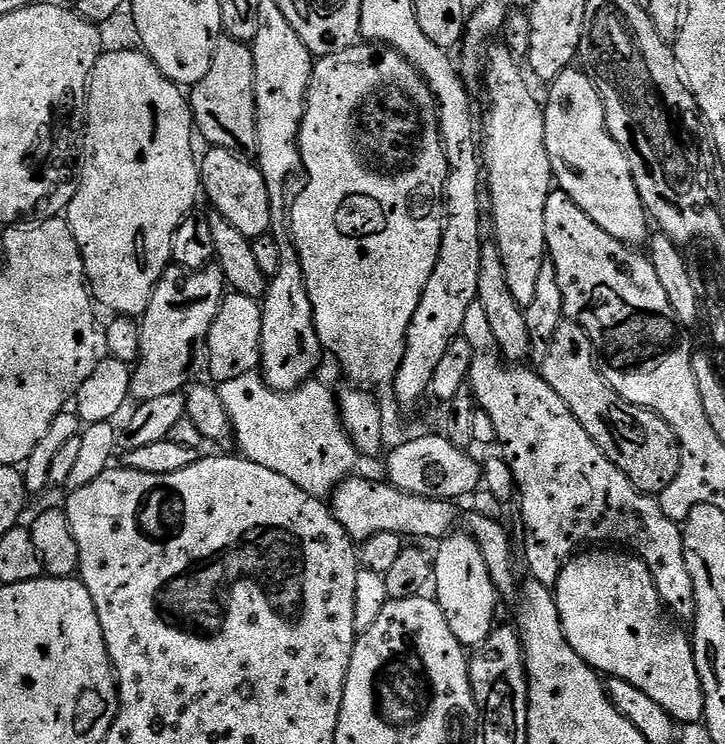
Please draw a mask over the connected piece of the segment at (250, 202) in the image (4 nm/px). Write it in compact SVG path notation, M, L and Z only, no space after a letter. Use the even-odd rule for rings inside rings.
M209 147L207 151L205 156L203 153L199 157L198 163L202 192L206 200L208 196L211 207L222 214L222 218L226 218L226 222L230 222L230 226L234 226L238 234L249 238L269 235L272 226L270 194L259 167L239 152L213 147Z

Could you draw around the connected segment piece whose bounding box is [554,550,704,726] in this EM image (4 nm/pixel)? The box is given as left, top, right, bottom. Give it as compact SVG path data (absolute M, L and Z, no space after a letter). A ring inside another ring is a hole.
M584 550L573 556L562 570L554 589L566 642L570 642L578 655L605 677L617 676L630 682L630 686L638 686L642 694L654 698L658 706L670 713L677 725L701 723L704 719L704 691L702 678L698 678L689 633L683 632L679 628L681 625L666 611L646 562L624 550L596 551L600 550Z

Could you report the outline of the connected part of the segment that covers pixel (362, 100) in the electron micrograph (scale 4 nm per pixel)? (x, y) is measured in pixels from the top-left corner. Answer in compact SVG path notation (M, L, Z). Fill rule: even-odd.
M361 42L355 44L350 50L319 57L312 65L312 81L308 87L308 105L304 108L304 121L300 127L300 153L304 163L304 188L292 201L290 209L290 219L292 222L292 237L296 243L296 249L300 255L300 265L306 274L306 290L310 294L310 306L314 310L314 322L316 323L316 333L320 339L321 349L325 353L333 352L336 360L340 363L340 368L352 379L351 383L356 386L367 386L376 390L379 384L391 385L398 374L398 366L402 366L402 354L404 353L404 343L406 342L406 330L410 330L410 318L414 318L414 310L418 310L418 302L422 302L422 290L426 290L426 282L430 282L430 274L434 274L434 266L438 262L438 254L442 246L444 237L444 217L446 215L446 205L444 202L444 187L448 177L448 159L444 153L444 140L440 137L440 110L430 86L425 82L424 75L412 65L402 53L394 48L389 48L379 42Z

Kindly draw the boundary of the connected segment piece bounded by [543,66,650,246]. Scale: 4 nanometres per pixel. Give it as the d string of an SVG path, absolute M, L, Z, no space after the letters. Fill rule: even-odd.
M579 67L568 68L558 78L554 78L547 85L548 100L543 101L544 121L546 122L546 154L550 154L550 166L555 183L572 199L593 222L598 222L610 238L618 238L623 244L640 246L649 239L650 217L644 209L642 198L638 194L638 186L634 182L634 174L630 170L630 162L614 142L606 126L604 103L594 86L592 77L587 76Z

